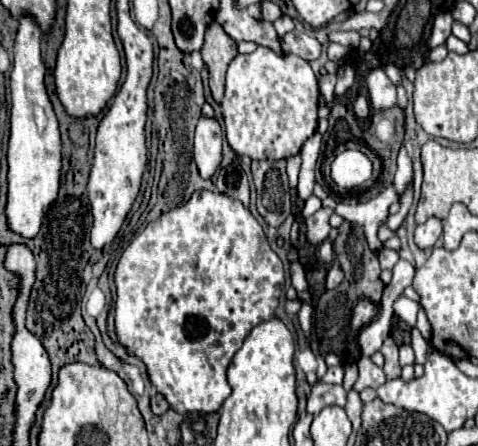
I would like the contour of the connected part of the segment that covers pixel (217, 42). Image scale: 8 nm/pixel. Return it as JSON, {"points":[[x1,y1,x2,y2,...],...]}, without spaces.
{"points":[[211,22,205,32,205,44,201,48,201,56,209,70,209,86,211,86,215,102,223,100,225,72,229,62,235,58,235,54,237,54,235,40,229,38,229,34,225,34,221,24]]}

